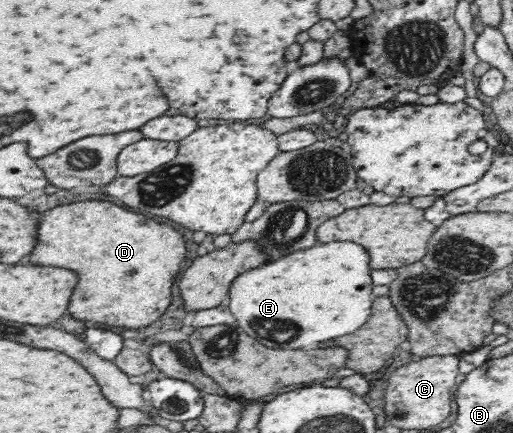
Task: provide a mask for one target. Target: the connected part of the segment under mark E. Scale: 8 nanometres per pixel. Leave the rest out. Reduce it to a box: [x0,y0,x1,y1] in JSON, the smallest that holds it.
[226,241,376,351]

